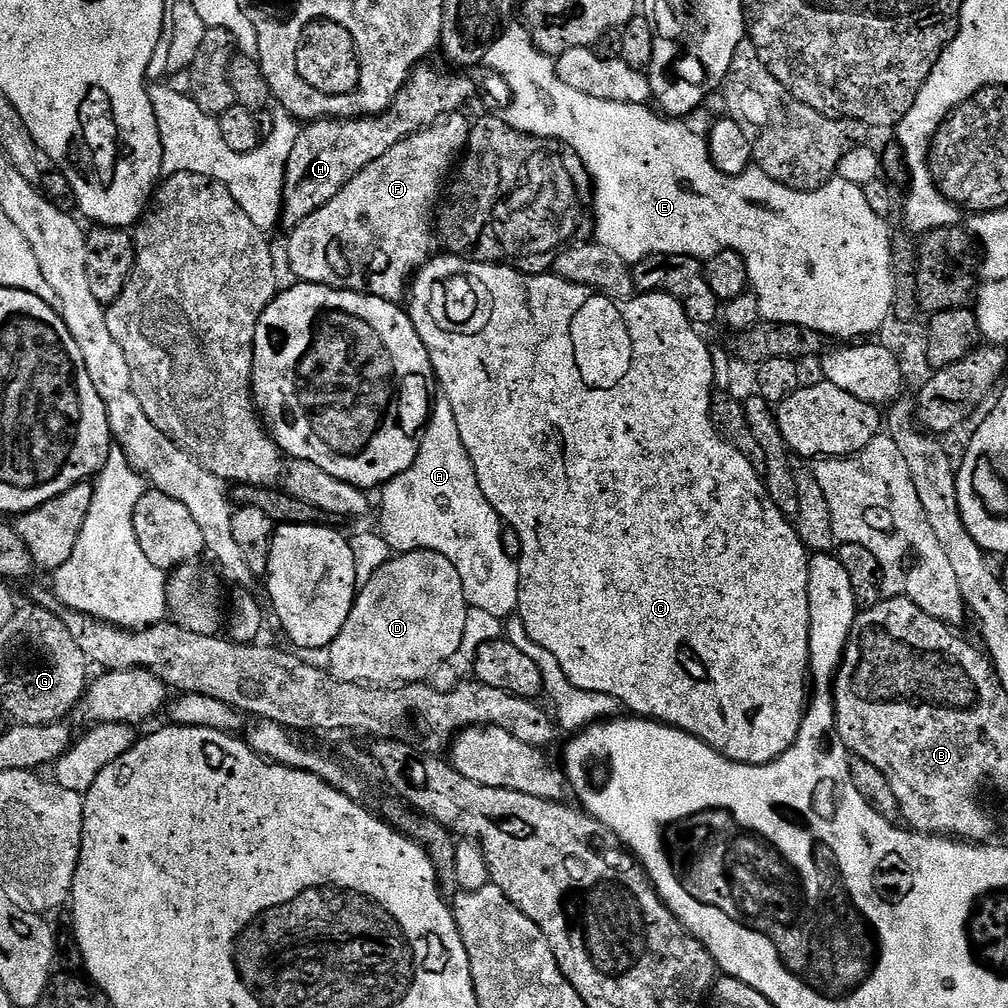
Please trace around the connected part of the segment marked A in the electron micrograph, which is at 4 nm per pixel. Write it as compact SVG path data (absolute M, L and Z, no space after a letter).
M440 402L433 407L430 413L428 427L424 430L424 439L420 441L420 452L416 455L416 461L405 472L394 477L389 484L383 485L380 494L380 527L378 527L378 532L384 537L384 540L389 544L393 553L399 554L401 552L419 552L423 550L425 552L436 552L439 556L444 557L455 568L456 573L459 574L460 580L463 582L464 600L467 601L471 609L484 611L492 615L492 617L501 620L507 619L506 616L511 613L513 615L519 609L520 571L513 571L511 565L508 564L509 558L507 558L507 553L505 552L506 540L504 540L503 534L500 533L500 528L502 529L501 518L497 512L492 511L490 502L482 494L476 472L472 468L467 450L462 446L462 438L458 434L456 419L448 403Z

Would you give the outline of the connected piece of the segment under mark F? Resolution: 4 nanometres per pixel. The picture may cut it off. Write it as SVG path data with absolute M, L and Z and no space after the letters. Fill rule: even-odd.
M453 114L433 124L432 127L425 128L422 132L416 132L414 135L406 137L398 146L394 146L386 154L382 154L382 158L378 158L373 164L366 166L366 170L362 170L340 193L334 198L330 198L330 202L326 202L318 210L314 210L314 214L310 214L298 227L291 229L289 236L292 237L288 240L288 264L292 267L293 274L296 275L295 279L305 284L321 284L327 288L340 288L343 292L363 292L366 296L377 296L383 300L391 300L393 302L403 301L402 298L404 296L405 299L406 289L409 287L414 273L423 268L433 255L434 212L432 216L432 207L435 206L436 199L438 199L437 204L441 199L442 189L445 187L446 181L453 171L454 163L452 164L452 159L454 159L455 156L457 159L458 153L468 143L469 127L470 120L467 120L464 114Z

